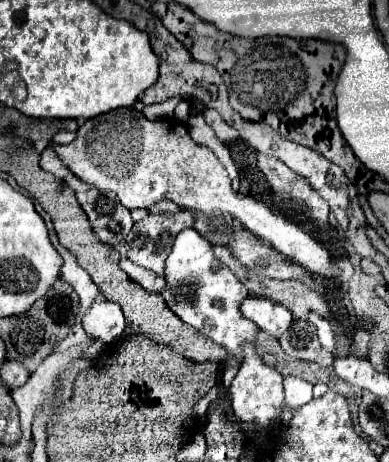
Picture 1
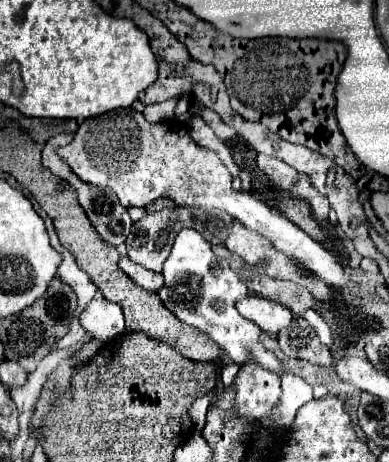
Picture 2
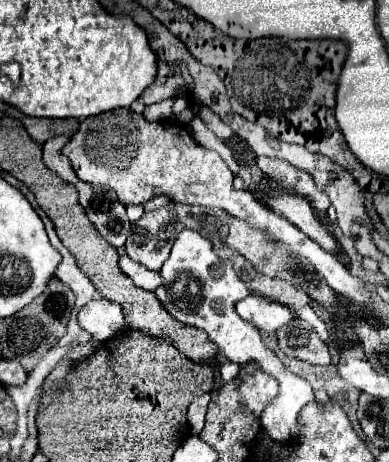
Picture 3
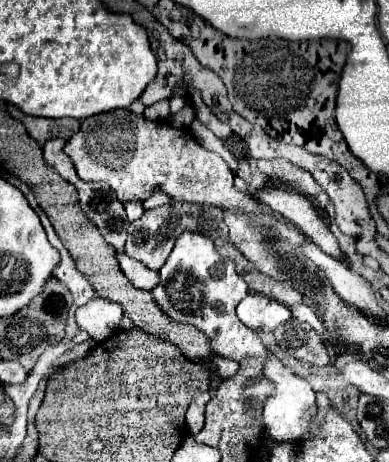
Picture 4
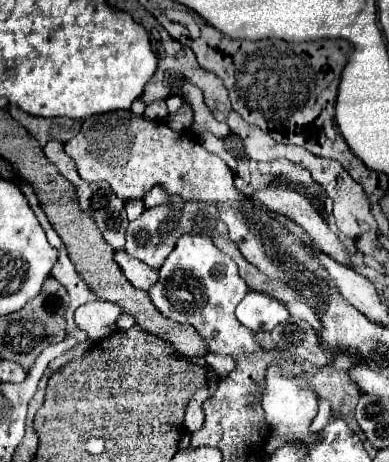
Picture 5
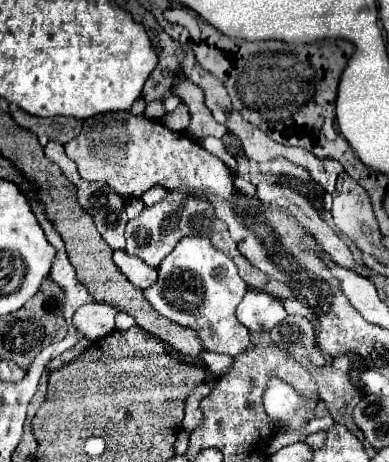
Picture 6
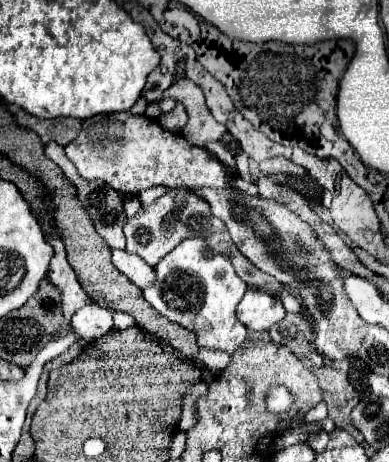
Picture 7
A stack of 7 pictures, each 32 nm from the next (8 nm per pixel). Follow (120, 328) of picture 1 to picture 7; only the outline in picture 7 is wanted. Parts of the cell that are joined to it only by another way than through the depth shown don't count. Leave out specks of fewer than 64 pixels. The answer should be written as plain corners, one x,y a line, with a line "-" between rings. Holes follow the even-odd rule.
96,302
86,304
84,308
80,308
74,316
72,316
72,328
76,332
78,338
92,342
98,340
100,336
108,334
114,324
112,324
112,310
98,306

